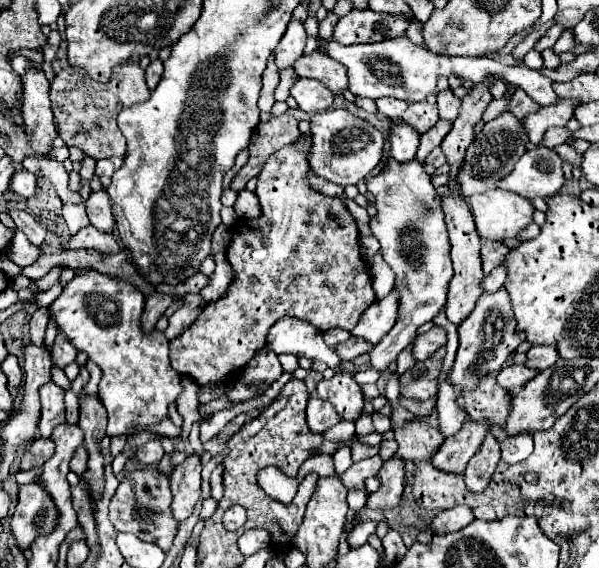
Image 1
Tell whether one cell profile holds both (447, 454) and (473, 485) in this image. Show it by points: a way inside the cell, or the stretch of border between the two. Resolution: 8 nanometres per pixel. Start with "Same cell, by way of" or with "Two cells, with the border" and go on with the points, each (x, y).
Two cells, with the border (463, 474), (468, 461), (479, 451), (484, 442), (484, 437), (489, 432)

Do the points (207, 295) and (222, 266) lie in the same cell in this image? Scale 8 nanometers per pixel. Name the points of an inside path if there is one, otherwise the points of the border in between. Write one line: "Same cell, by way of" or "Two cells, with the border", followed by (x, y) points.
Same cell, by way of (218, 282)

